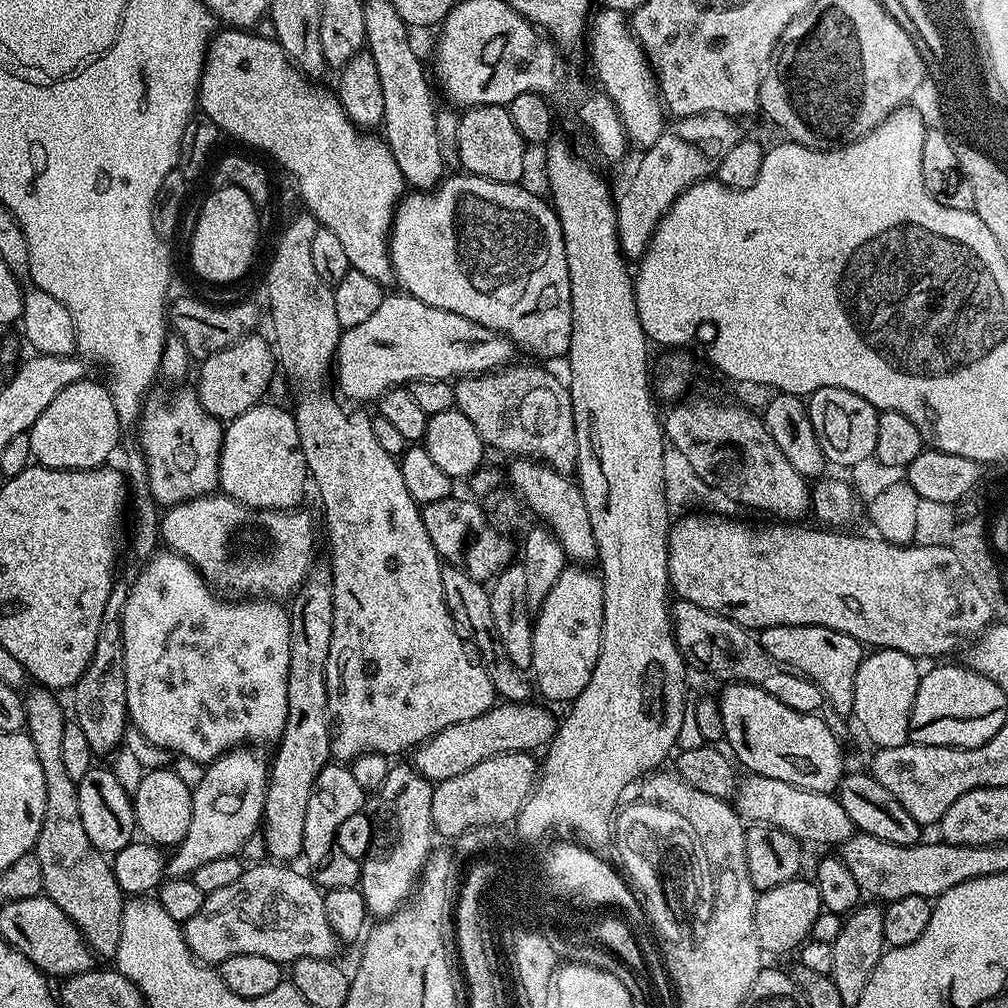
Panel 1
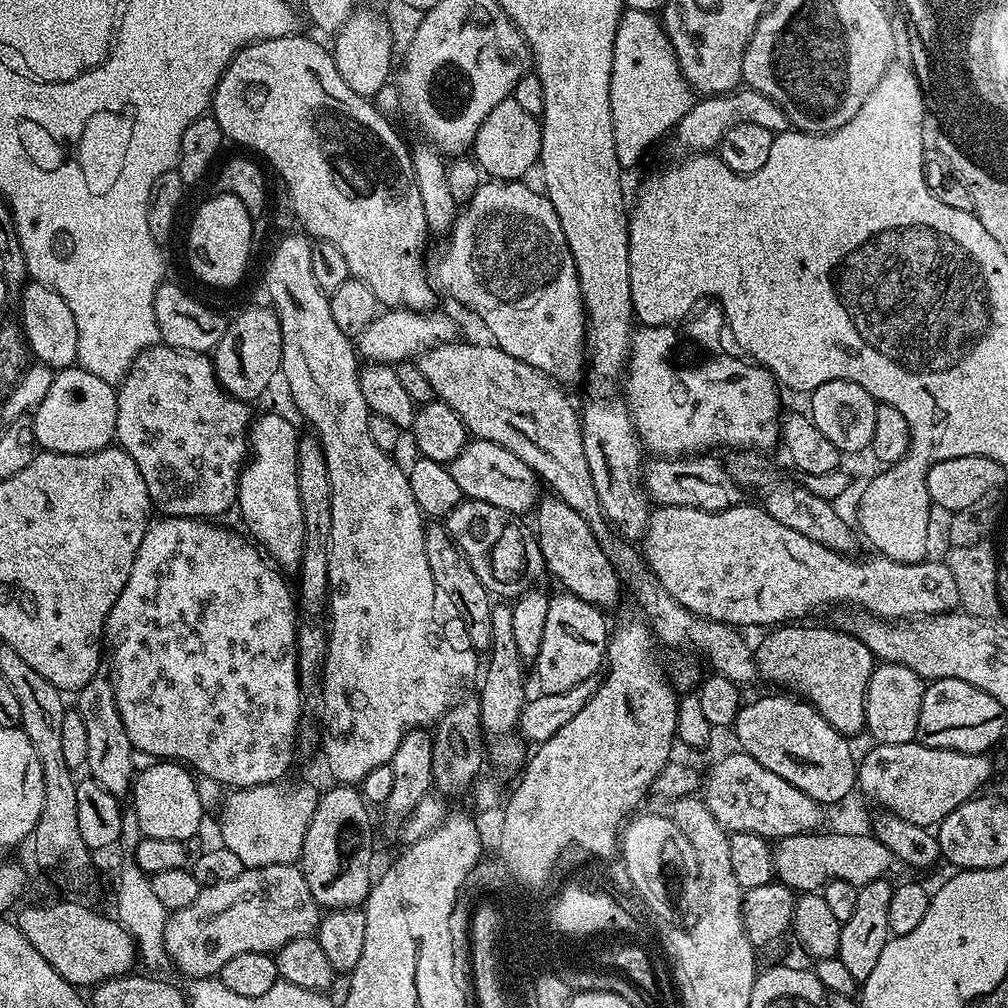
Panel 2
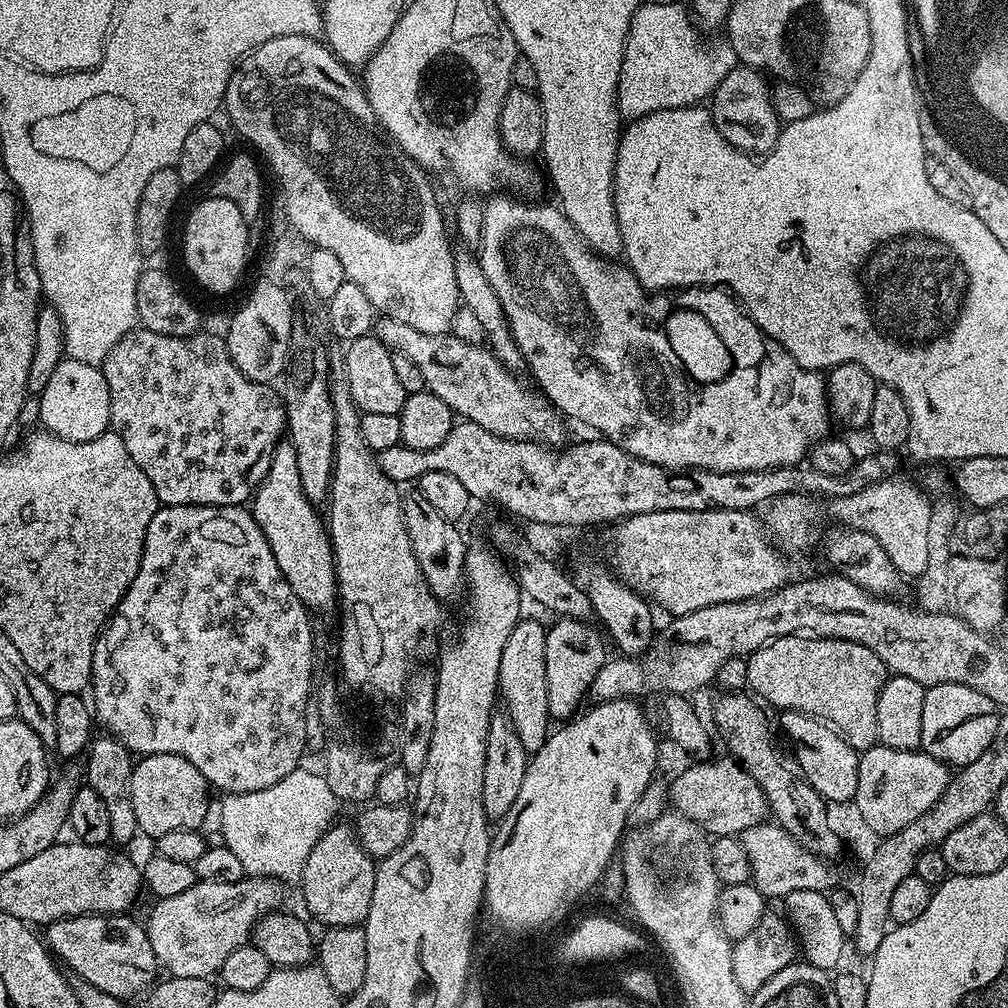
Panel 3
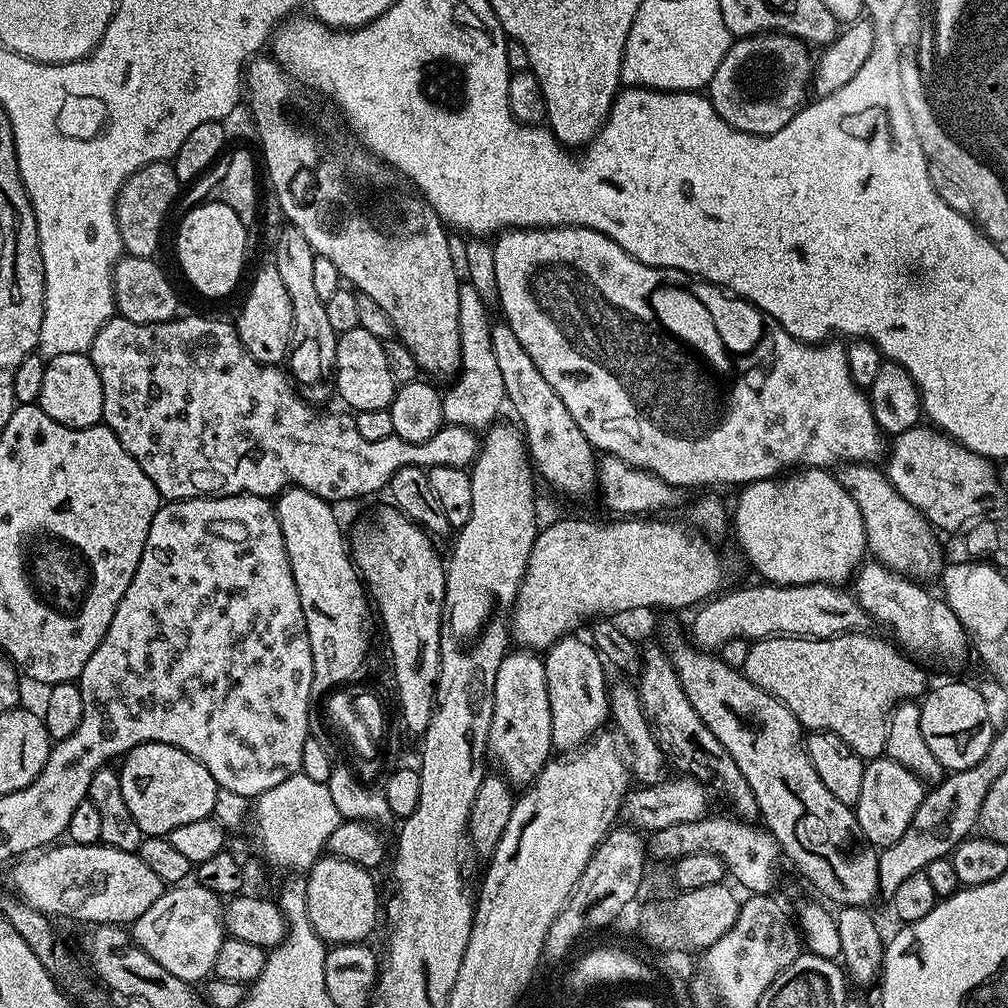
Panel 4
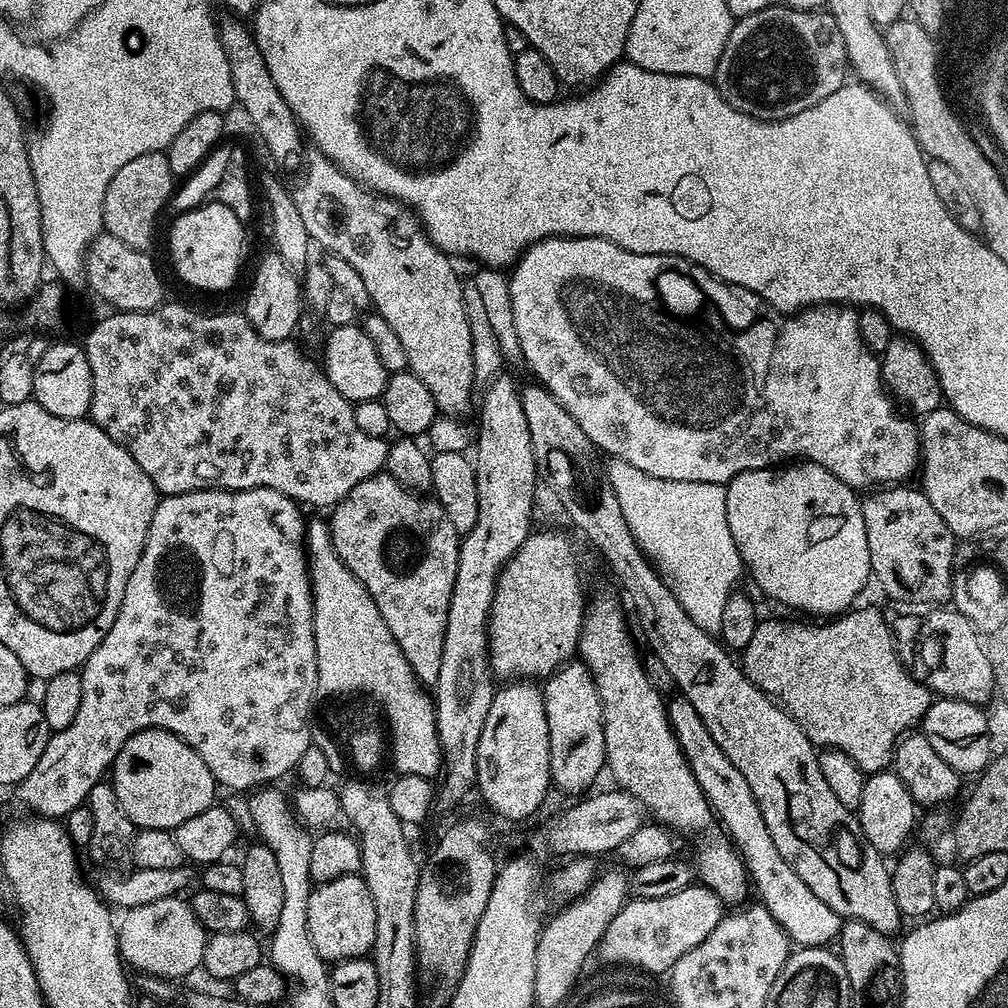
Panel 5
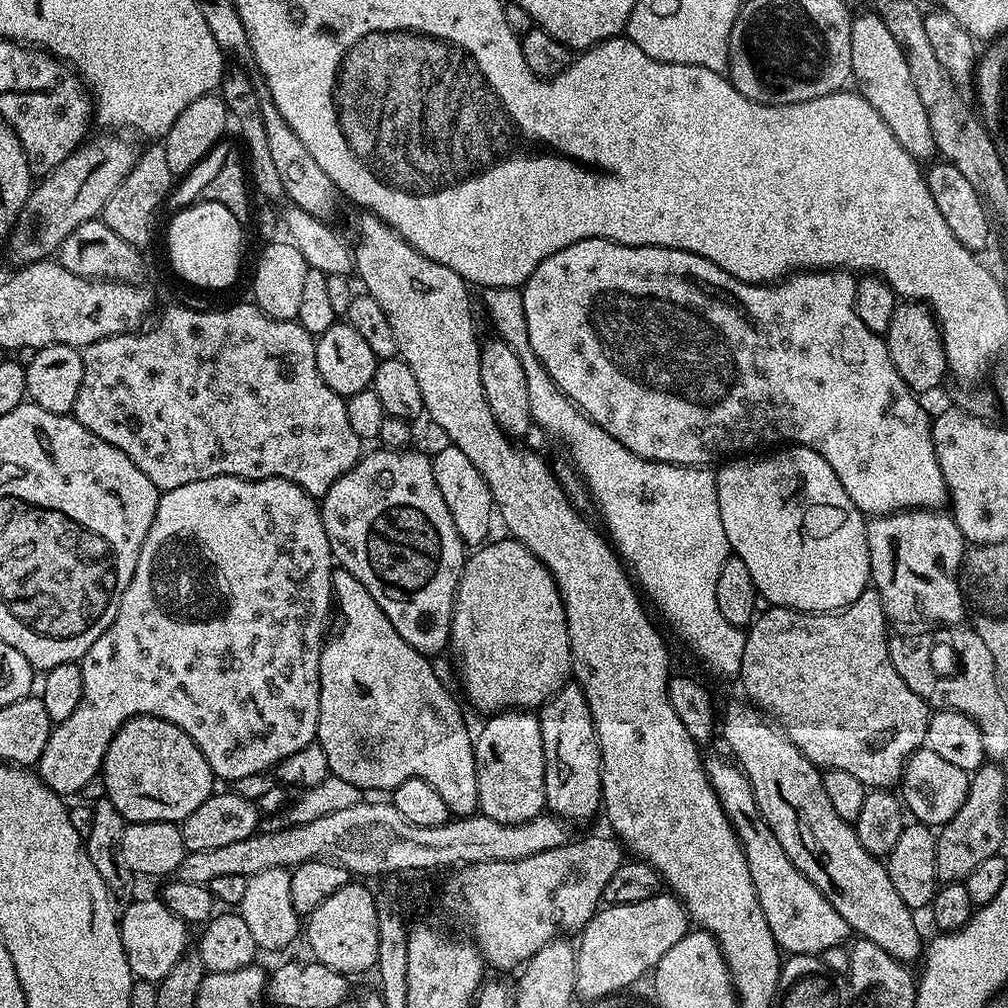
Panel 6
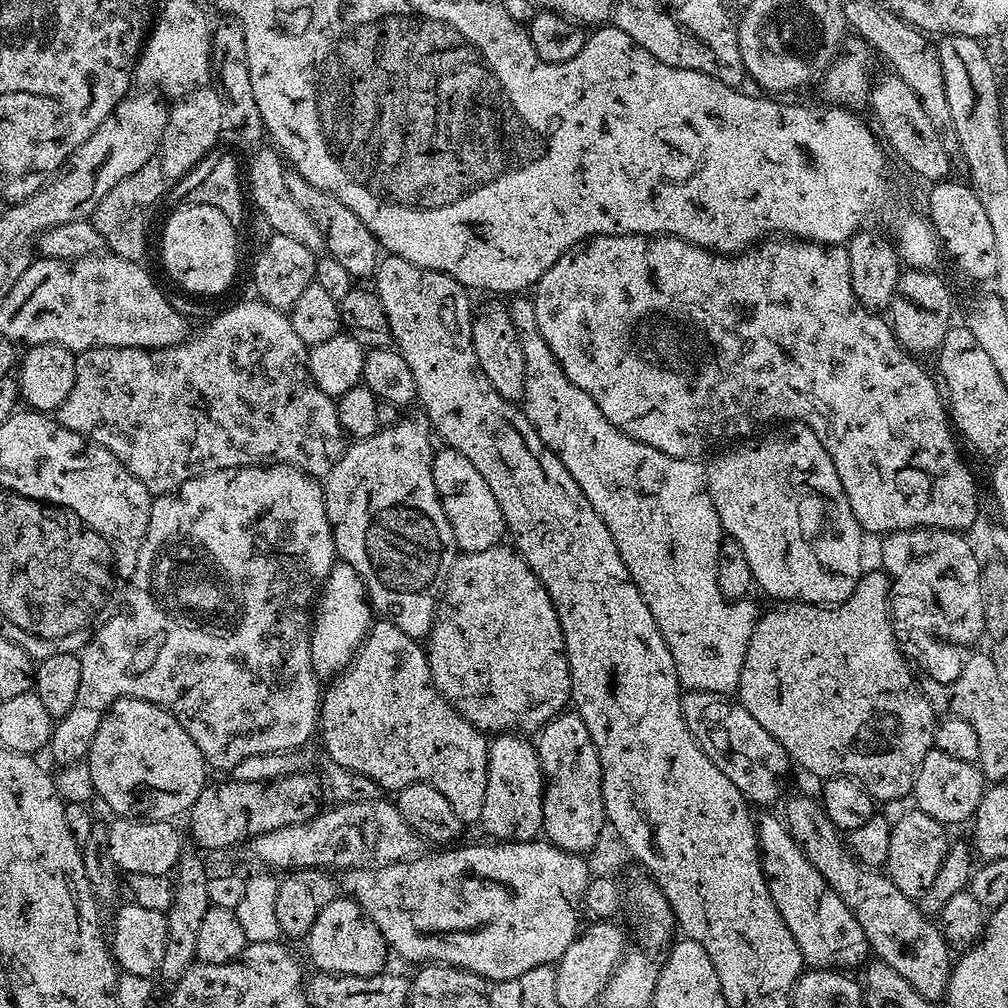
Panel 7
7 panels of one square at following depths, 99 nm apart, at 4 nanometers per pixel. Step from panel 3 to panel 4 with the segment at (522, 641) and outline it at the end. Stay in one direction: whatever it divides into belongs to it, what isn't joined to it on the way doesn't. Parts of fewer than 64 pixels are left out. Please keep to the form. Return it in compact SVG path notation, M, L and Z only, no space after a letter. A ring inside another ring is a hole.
M509 651L502 658L502 666L498 666L498 678L494 678L494 714L490 722L488 751L491 759L500 763L499 771L504 779L513 786L535 782L536 775L548 765L553 755L546 670L543 659L535 651Z

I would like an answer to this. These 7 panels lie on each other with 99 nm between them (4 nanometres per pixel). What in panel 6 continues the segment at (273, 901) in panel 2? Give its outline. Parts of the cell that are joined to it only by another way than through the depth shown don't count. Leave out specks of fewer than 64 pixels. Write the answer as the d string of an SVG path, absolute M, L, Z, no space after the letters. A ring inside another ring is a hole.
M163 899L136 900L119 917L120 937L130 962L130 970L137 980L158 982L170 974L184 956L188 944L189 925L185 924L178 914L165 906ZM188 944L188 945L187 945Z

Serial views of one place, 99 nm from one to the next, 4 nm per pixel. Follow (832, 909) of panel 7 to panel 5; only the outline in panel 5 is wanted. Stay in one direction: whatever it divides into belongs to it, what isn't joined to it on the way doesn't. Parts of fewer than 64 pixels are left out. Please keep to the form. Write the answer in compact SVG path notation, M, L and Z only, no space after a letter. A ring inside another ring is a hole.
M679 694L673 696L673 700L669 699L666 704L672 732L676 735L678 746L684 751L684 757L690 766L690 774L694 774L698 786L702 786L702 794L706 794L708 805L718 817L719 823L720 820L724 823L725 829L723 828L723 831L736 851L740 853L741 859L744 861L744 868L754 885L755 895L756 892L760 895L757 896L759 903L764 904L766 910L770 910L774 922L778 922L778 926L782 926L782 930L786 930L788 939L793 945L801 948L822 948L831 945L839 937L842 918L837 912L830 910L830 906L826 906L826 902L822 902L822 898L818 898L818 894L814 894L814 890L810 890L810 886L806 886L806 882L802 882L802 878L798 878L798 874L792 869L792 864L786 862L786 858L782 858L782 854L778 854L778 846L774 846L774 838L770 838L770 830L766 830L766 822L762 819L762 810L758 810L754 790L750 790L746 778L742 778L742 770L738 770L738 766L734 766L734 762L730 762L730 758L726 758L726 754L722 754L722 746L718 746L718 742L714 742L714 734L710 734L710 730L706 730L706 722L702 722L702 718L698 718L698 710L694 710L694 706L690 706L688 699Z

